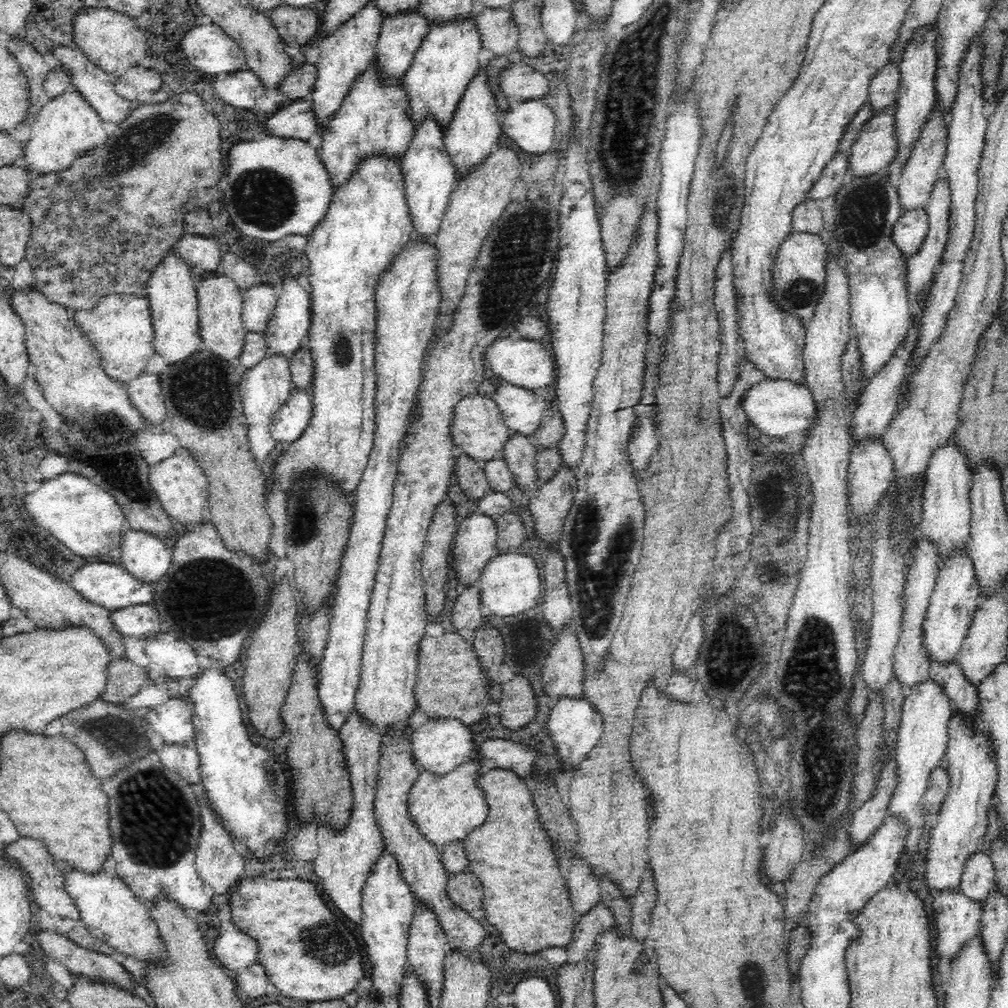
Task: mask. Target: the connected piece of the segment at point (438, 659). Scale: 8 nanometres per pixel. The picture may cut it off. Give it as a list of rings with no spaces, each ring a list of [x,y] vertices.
[[[448,631],[442,636],[425,636],[417,652],[419,665],[415,680],[417,706],[428,718],[457,717],[464,724],[474,724],[486,716],[486,706],[496,702],[490,688],[494,683],[481,667],[474,645],[459,634]]]

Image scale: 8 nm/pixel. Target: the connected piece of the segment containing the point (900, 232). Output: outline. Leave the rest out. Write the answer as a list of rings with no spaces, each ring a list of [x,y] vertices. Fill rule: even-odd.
[[[926,208],[904,210],[900,220],[893,226],[893,237],[898,248],[910,257],[925,242],[929,231],[929,218]]]

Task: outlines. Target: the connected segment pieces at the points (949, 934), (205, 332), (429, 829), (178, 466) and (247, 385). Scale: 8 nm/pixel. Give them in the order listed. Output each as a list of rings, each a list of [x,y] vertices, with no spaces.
[[[960,886],[933,894],[937,943],[933,947],[939,959],[952,959],[966,940],[981,928],[983,903],[962,893]]]
[[[215,273],[198,277],[199,327],[203,345],[212,354],[234,360],[239,358],[244,348],[246,331],[242,320],[244,290],[241,290],[230,278]]]
[[[473,756],[451,772],[440,774],[421,772],[409,795],[410,813],[428,836],[442,850],[452,840],[463,838],[482,825],[488,816],[489,804],[481,786],[481,778],[490,771],[490,762]]]
[[[180,447],[172,456],[151,466],[149,483],[171,519],[181,522],[188,529],[196,527],[208,519],[208,477],[187,448]]]
[[[274,353],[266,355],[264,360],[247,369],[239,384],[239,392],[244,406],[244,413],[249,424],[248,440],[250,450],[258,464],[262,464],[270,452],[276,448],[276,441],[272,438],[270,425],[278,410],[286,404],[291,392],[295,390],[290,365],[292,353]]]

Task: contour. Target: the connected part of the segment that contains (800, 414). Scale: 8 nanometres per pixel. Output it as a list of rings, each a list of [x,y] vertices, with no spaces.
[[[762,379],[742,394],[743,411],[758,430],[768,436],[786,436],[790,432],[810,428],[810,420],[816,414],[815,401],[810,389],[790,381]]]

